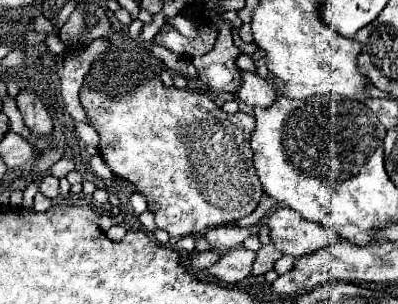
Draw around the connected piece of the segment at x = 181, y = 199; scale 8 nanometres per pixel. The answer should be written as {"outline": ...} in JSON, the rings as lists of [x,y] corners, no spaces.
{"outline":[[[151,78],[125,96],[107,96],[93,92],[87,84],[81,90],[81,106],[85,108],[91,126],[101,136],[101,156],[115,176],[127,176],[131,184],[153,204],[153,216],[157,229],[167,230],[171,240],[189,234],[203,234],[211,226],[233,224],[243,216],[249,216],[261,196],[263,188],[253,168],[253,152],[249,138],[255,130],[255,118],[251,114],[227,114],[205,94],[191,90],[165,88],[159,78]]]}

